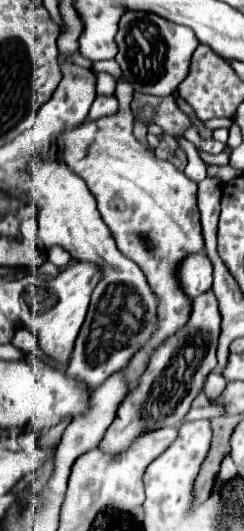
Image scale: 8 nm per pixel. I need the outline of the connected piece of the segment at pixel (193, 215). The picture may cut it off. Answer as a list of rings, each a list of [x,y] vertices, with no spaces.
[[[124,78],[116,80],[116,98],[120,102],[118,114],[88,120],[70,132],[62,132],[58,136],[58,148],[62,160],[70,164],[72,170],[90,186],[90,192],[98,202],[98,210],[110,228],[118,250],[142,268],[152,290],[156,290],[160,296],[162,322],[158,334],[154,334],[142,354],[134,356],[130,368],[124,370],[128,374],[130,388],[134,388],[142,368],[146,368],[152,346],[158,346],[158,342],[166,340],[170,334],[176,334],[178,326],[182,326],[190,314],[190,300],[178,290],[178,284],[174,282],[174,270],[186,254],[202,252],[204,240],[196,204],[198,184],[184,172],[176,170],[170,162],[158,160],[152,150],[134,138],[134,118],[130,116],[132,86]]]

